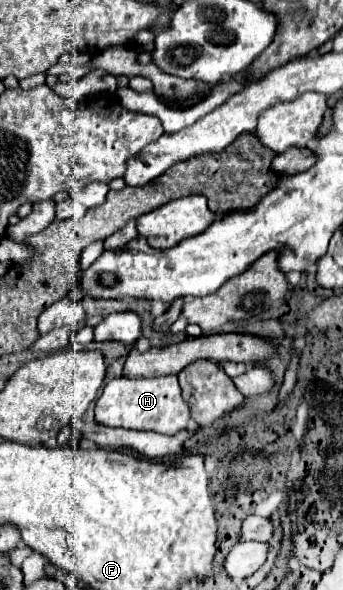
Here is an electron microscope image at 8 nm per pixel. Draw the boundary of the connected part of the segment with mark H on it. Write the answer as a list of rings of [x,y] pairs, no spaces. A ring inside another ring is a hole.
[[[162,375],[150,379],[126,379],[118,377],[108,381],[100,399],[96,401],[96,421],[108,427],[142,429],[174,435],[188,427],[190,407],[182,397],[182,387],[176,375]]]

